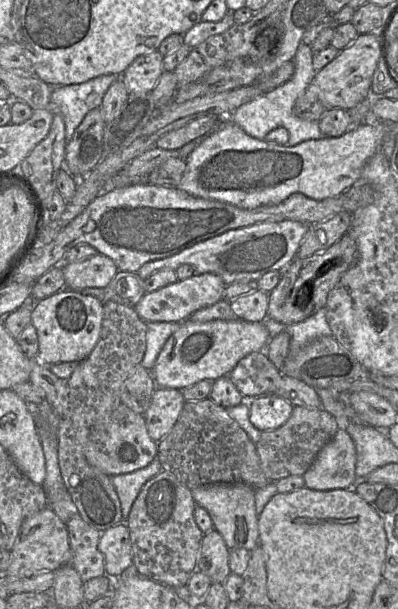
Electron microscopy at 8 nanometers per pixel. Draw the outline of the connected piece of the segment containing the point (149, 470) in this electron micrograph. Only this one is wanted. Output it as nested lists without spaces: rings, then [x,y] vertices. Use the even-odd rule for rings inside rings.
[[[156,456],[156,458],[149,465],[142,469],[111,477],[121,503],[122,521],[120,524],[126,523],[132,505],[144,484],[161,471],[163,471],[163,468]]]

